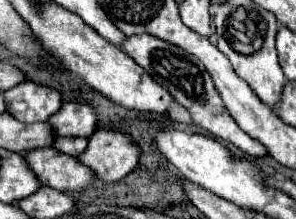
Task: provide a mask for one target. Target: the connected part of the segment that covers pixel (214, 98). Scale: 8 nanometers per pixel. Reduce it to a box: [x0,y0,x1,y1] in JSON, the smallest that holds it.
[123,34,267,158]

